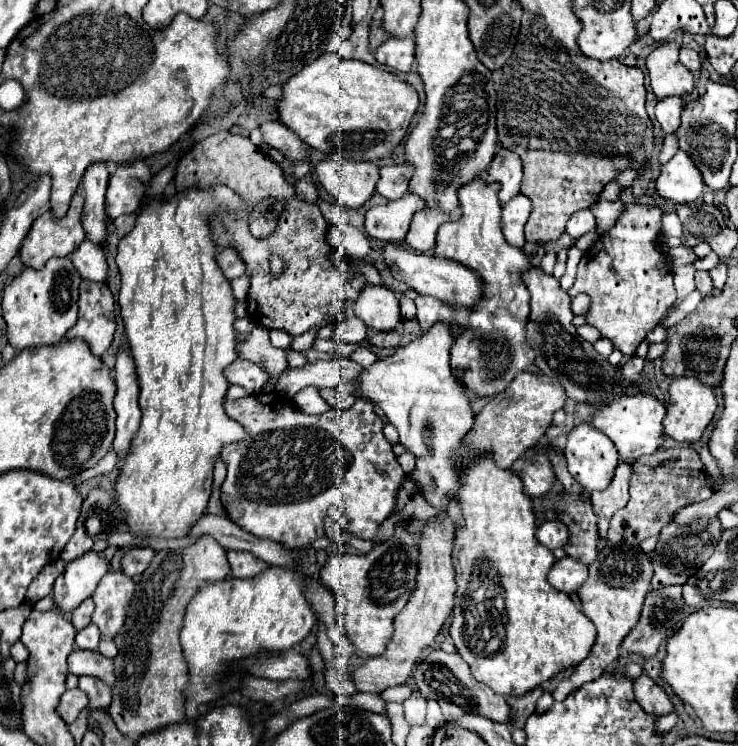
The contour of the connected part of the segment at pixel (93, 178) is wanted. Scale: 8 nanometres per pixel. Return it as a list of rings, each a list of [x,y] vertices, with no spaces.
[[[92,164],[84,178],[84,212],[82,212],[82,226],[86,230],[86,238],[102,246],[108,236],[108,214],[106,214],[106,186],[108,186],[108,166],[106,164]]]

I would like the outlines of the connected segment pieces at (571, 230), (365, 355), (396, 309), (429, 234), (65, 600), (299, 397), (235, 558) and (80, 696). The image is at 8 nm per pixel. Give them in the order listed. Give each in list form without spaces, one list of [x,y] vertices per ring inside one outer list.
[[[578,210],[578,212],[570,218],[570,222],[568,222],[568,226],[566,226],[566,234],[576,240],[576,238],[584,236],[586,232],[590,232],[590,230],[594,230],[594,228],[596,228],[596,218],[594,218],[594,214],[592,214],[590,210]]]
[[[358,348],[350,358],[352,358],[354,362],[358,362],[360,366],[364,366],[364,368],[366,368],[366,366],[370,366],[372,362],[376,362],[376,356],[374,356],[368,348]]]
[[[366,284],[352,308],[354,314],[376,332],[388,332],[402,320],[398,298],[384,284]]]
[[[440,208],[434,210],[420,210],[414,214],[408,236],[406,236],[406,244],[416,250],[416,252],[428,252],[434,248],[436,244],[436,232],[444,222],[454,222],[458,220],[458,208],[452,212],[444,212]]]
[[[86,552],[84,556],[72,560],[64,574],[60,574],[54,582],[54,602],[56,608],[62,614],[68,614],[74,610],[74,606],[80,606],[86,598],[90,598],[102,580],[102,576],[110,570],[110,562],[104,560],[96,552]]]
[[[314,386],[300,390],[294,396],[294,402],[296,402],[298,410],[304,410],[304,414],[324,414],[330,410],[326,400],[318,394],[318,388],[314,388]]]
[[[230,550],[226,554],[228,562],[230,562],[230,568],[232,568],[232,576],[234,578],[254,578],[256,574],[264,572],[266,568],[270,568],[264,560],[256,558],[254,554],[250,552],[236,552],[236,550]]]
[[[74,688],[74,690],[66,690],[60,696],[60,704],[56,706],[56,712],[60,714],[60,718],[64,718],[66,724],[72,724],[86,706],[88,706],[88,696],[80,688]]]

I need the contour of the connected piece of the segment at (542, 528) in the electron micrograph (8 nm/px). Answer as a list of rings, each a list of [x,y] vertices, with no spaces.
[[[544,522],[538,526],[536,530],[536,538],[542,546],[550,548],[550,550],[556,550],[556,548],[562,548],[566,542],[568,542],[568,528],[560,522]]]

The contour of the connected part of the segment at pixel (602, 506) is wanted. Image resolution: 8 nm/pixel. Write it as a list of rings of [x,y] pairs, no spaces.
[[[620,464],[612,478],[612,484],[604,492],[592,492],[592,506],[594,514],[598,516],[598,530],[600,538],[606,538],[610,518],[616,510],[624,508],[628,502],[628,484],[632,476],[630,464]]]

